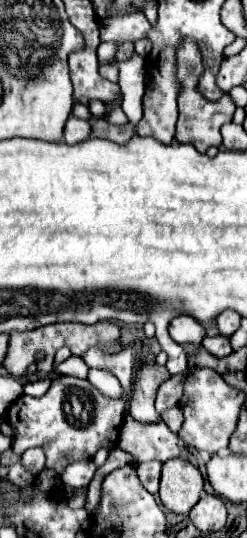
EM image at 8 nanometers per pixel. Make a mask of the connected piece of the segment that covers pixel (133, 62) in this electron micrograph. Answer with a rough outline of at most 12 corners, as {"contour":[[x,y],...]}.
{"contour":[[132,54],[120,68],[121,108],[136,125],[142,118],[144,58]]}

